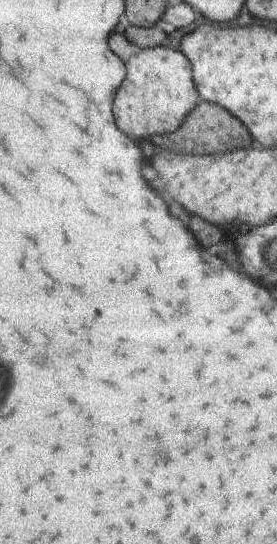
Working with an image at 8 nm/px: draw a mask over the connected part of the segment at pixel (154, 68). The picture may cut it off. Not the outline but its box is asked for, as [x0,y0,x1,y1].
[110,32,202,139]

